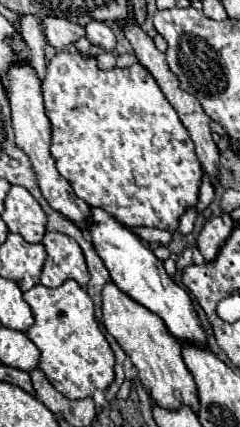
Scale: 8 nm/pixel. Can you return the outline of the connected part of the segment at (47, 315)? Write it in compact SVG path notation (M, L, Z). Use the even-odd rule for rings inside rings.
M72 279L56 289L38 283L24 293L24 301L34 313L34 325L26 335L40 349L38 369L46 379L68 399L86 399L98 389L108 389L114 381L114 353L98 327L94 303L84 287Z

